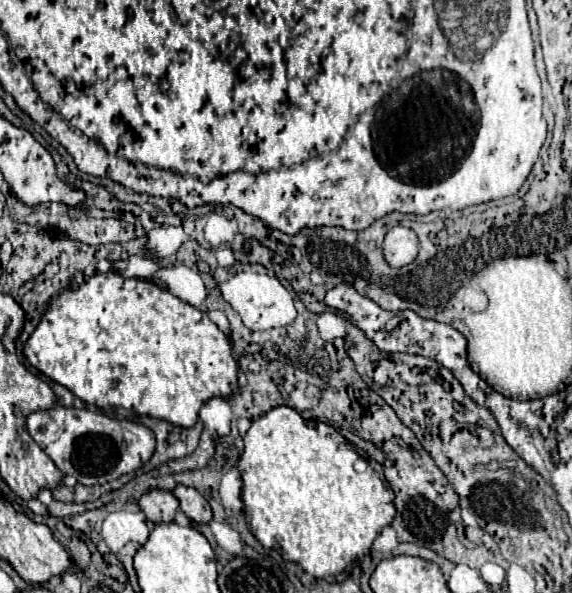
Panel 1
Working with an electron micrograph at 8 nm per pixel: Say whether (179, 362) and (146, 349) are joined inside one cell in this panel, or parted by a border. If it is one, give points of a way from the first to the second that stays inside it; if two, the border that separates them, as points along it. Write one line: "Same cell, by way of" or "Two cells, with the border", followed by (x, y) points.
Same cell, by way of (170, 358)

